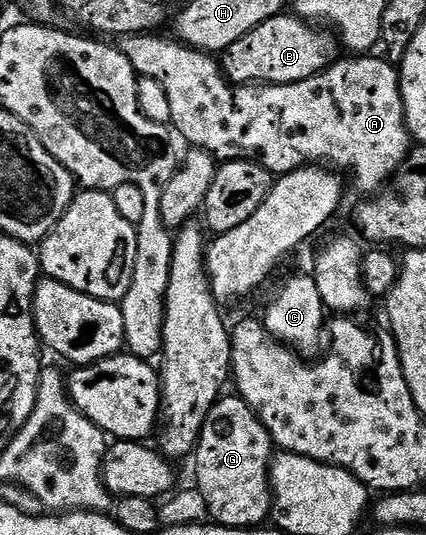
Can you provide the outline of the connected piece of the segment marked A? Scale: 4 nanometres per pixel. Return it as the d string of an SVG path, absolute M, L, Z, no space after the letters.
M153 32L121 38L118 49L130 60L137 75L150 76L162 84L170 99L171 125L174 130L176 126L175 133L180 133L189 147L204 150L224 162L258 162L274 176L301 170L309 164L323 164L333 171L352 174L353 184L364 196L383 191L408 158L410 135L404 119L400 72L383 56L344 56L304 82L281 86L244 84L239 87L240 98L236 98L233 83L211 53L186 46L175 37L160 36Z

